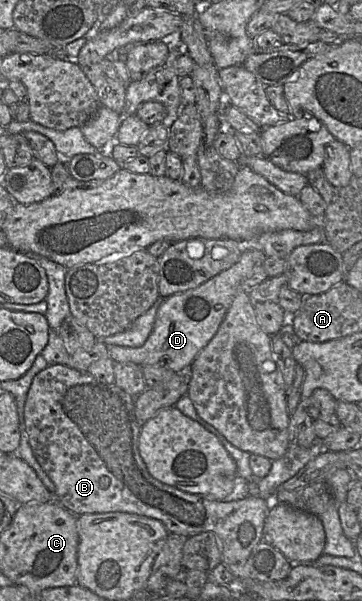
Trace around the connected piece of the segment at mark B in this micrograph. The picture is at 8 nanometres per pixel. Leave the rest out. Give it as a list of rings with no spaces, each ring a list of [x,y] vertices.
[[[48,365],[46,368],[44,368],[34,376],[32,383],[29,387],[24,405],[25,429],[34,456],[55,485],[55,500],[57,500],[64,508],[77,516],[89,513],[126,512],[150,517],[161,521],[169,533],[174,533],[185,538],[202,532],[214,532],[217,535],[221,544],[221,562],[225,564],[230,570],[236,581],[236,584],[258,582],[250,580],[248,578],[247,560],[251,554],[253,547],[263,540],[265,519],[269,509],[271,509],[271,507],[273,506],[273,503],[271,503],[271,499],[265,500],[261,497],[246,496],[245,498],[239,500],[226,502],[224,500],[216,500],[213,498],[206,498],[198,494],[188,493],[176,487],[164,484],[159,480],[155,479],[147,470],[147,467],[139,453],[138,439],[142,425],[137,422],[135,417],[135,397],[137,396],[132,396],[126,393],[114,383],[106,384],[100,382],[92,375],[90,375],[88,371],[79,371],[68,367],[67,365]]]

